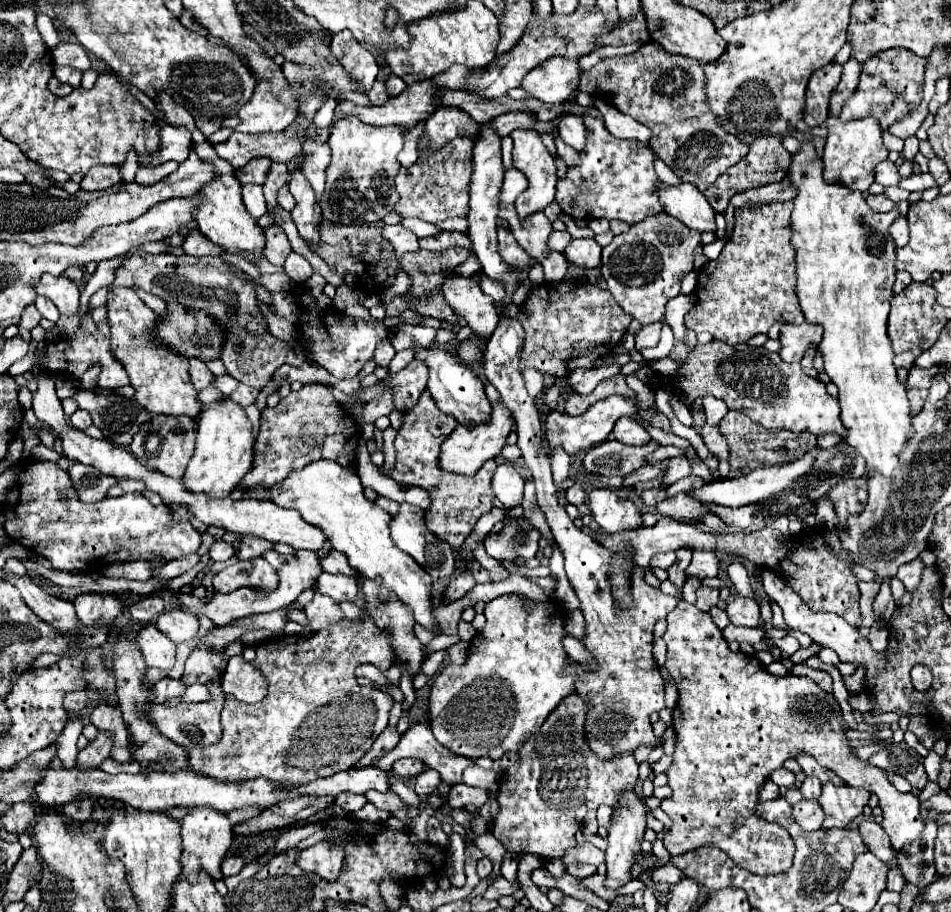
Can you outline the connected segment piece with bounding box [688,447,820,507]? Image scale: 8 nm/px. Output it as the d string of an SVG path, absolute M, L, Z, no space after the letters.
M814 447L810 451L806 451L800 459L792 461L792 463L784 463L784 465L776 465L776 467L760 467L760 469L754 469L752 473L748 473L746 477L740 477L740 479L724 479L724 481L714 481L714 483L706 483L704 487L698 487L698 489L692 489L688 491L688 495L692 495L692 499L700 501L700 503L716 503L716 505L726 505L726 507L742 507L742 505L750 505L750 503L758 503L762 499L768 499L772 495L778 495L782 491L788 491L792 487L794 481L798 481L800 477L804 477L814 459L818 457L820 449Z

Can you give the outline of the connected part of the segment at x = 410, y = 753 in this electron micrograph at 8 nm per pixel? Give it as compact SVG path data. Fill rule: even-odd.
M424 723L412 725L402 735L400 743L392 751L388 751L382 759L378 759L374 765L380 767L380 769L384 769L384 771L390 771L392 763L396 759L402 759L402 757L420 759L426 767L436 769L442 775L442 781L446 781L448 785L460 783L462 781L462 771L466 767L474 765L474 759L456 755L450 749L446 749L444 745L440 745L434 739L430 727L424 725Z

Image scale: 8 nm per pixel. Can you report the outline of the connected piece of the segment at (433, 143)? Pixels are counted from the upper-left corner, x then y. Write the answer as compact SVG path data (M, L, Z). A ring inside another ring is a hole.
M444 107L438 109L426 123L424 123L424 135L428 137L428 147L420 147L418 143L418 153L422 151L436 151L436 147L448 145L454 137L458 137L458 131L470 131L476 133L478 123L464 111L454 109L454 107Z

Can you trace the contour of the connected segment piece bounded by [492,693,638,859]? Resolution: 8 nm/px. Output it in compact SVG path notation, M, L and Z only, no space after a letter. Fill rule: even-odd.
M576 693L564 697L560 705L548 715L540 731L536 731L518 751L522 757L520 765L510 769L500 781L500 793L496 797L500 811L492 819L492 835L502 841L506 851L518 855L534 853L542 859L562 857L566 849L576 845L574 835L578 833L588 811L598 809L602 803L616 807L616 795L624 791L624 787L636 787L638 763L634 761L632 753L620 755L614 761L602 761L588 749L588 743L584 739L586 709L586 703Z

